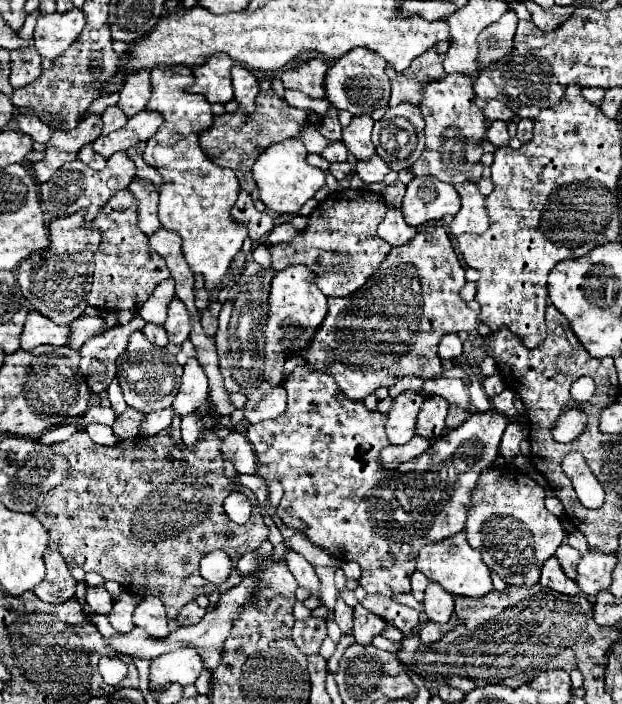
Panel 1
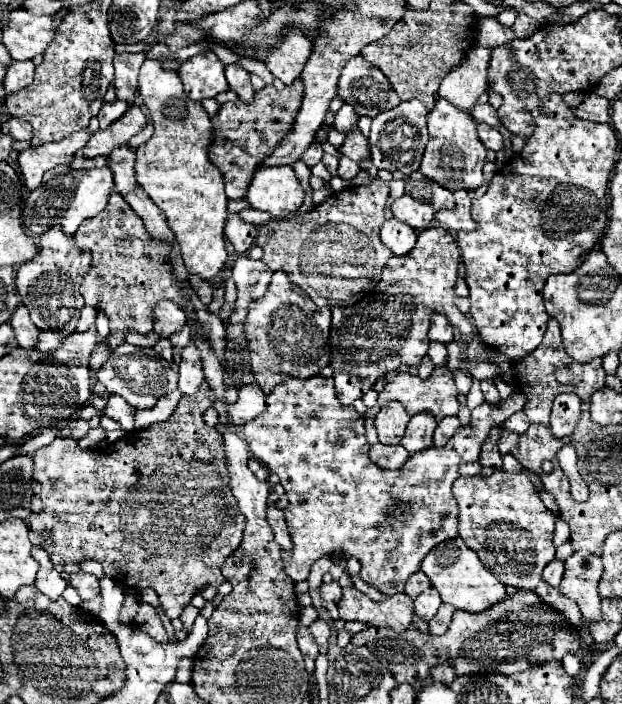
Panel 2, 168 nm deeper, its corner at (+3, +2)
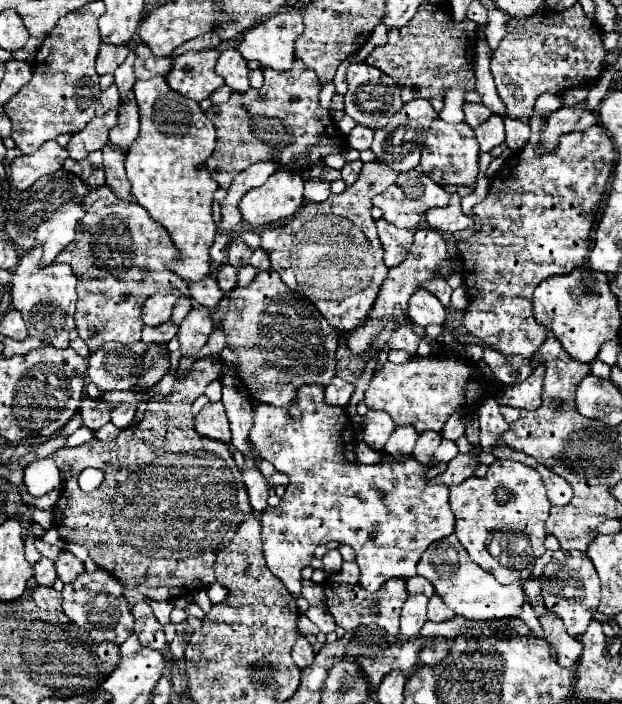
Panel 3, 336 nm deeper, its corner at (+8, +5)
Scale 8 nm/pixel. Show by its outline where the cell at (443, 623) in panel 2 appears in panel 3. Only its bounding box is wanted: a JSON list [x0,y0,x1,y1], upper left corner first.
[428,597,454,623]

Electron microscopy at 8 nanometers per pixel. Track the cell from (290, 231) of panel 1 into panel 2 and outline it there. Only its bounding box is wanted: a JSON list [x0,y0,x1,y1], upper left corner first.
[292,160,313,214]

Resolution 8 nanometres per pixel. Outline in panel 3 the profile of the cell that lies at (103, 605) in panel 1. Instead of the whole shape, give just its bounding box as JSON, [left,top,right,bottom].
[56,551,84,583]

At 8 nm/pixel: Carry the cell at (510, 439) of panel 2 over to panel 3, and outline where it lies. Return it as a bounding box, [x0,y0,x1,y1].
[478,395,510,449]

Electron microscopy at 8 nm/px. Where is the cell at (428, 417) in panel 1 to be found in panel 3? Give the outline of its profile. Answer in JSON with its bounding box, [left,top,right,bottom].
[384,425,418,457]

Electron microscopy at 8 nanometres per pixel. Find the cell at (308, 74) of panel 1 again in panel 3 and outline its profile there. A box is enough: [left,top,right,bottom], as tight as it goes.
[238,11,302,71]

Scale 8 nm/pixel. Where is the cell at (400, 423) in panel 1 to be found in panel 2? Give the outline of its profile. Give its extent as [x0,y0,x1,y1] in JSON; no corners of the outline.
[373,402,409,444]

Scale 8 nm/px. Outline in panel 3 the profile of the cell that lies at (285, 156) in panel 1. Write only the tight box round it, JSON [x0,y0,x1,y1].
[240,169,304,225]

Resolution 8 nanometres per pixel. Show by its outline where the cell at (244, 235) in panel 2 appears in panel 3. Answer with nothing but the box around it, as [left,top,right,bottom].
[228,237,252,269]

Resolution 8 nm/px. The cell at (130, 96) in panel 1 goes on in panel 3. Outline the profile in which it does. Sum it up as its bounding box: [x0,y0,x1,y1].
[96,43,130,75]

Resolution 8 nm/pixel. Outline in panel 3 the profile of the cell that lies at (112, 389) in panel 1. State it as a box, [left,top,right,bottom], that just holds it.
[110,405,136,429]

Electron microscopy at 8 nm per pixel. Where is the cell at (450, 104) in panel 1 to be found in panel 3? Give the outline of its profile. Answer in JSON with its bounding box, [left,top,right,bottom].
[420,117,478,187]

